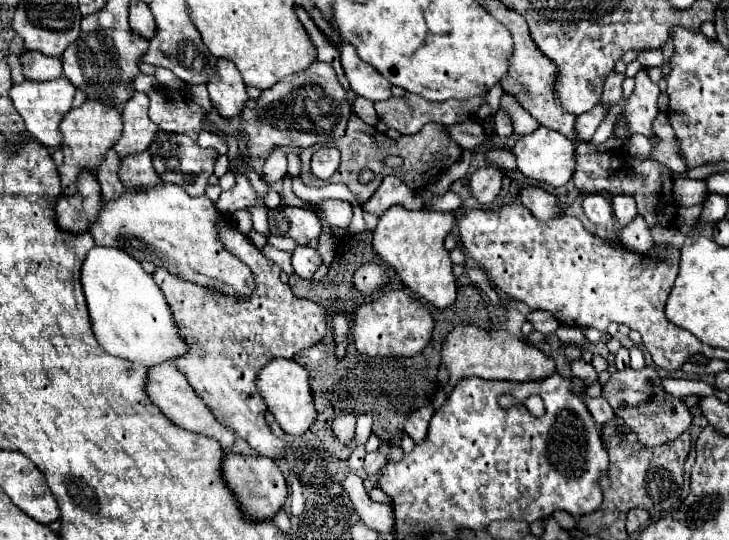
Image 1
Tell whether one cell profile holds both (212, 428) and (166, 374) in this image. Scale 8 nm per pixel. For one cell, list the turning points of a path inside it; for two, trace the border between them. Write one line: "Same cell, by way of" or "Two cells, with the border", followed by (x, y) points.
Same cell, by way of (176, 395)

